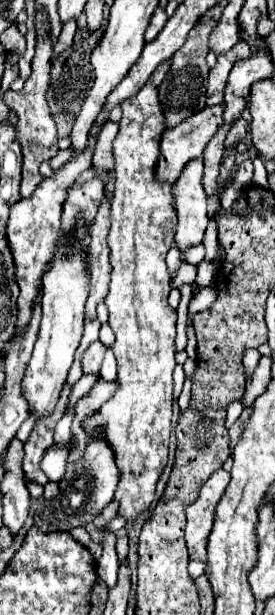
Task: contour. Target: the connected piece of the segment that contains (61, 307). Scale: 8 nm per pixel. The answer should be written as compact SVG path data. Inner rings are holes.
M58 241L58 249L54 251L54 265L48 273L42 277L42 323L38 331L38 339L34 345L32 359L28 363L22 387L24 397L30 403L32 413L38 413L38 417L46 417L52 413L60 391L64 387L68 369L74 359L74 351L80 345L82 339L82 325L84 325L84 303L88 297L88 271L84 267L80 241L74 245L64 245Z

